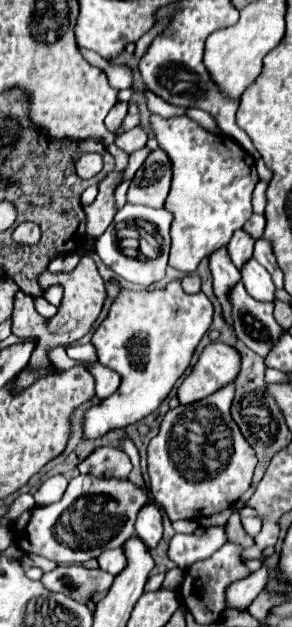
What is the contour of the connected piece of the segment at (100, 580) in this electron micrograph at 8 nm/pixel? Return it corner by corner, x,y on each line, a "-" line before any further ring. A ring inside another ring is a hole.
58,566
42,576
42,584
52,592
62,592
76,602
86,604
88,600
98,600
112,586
114,576
104,570
88,570
84,566

